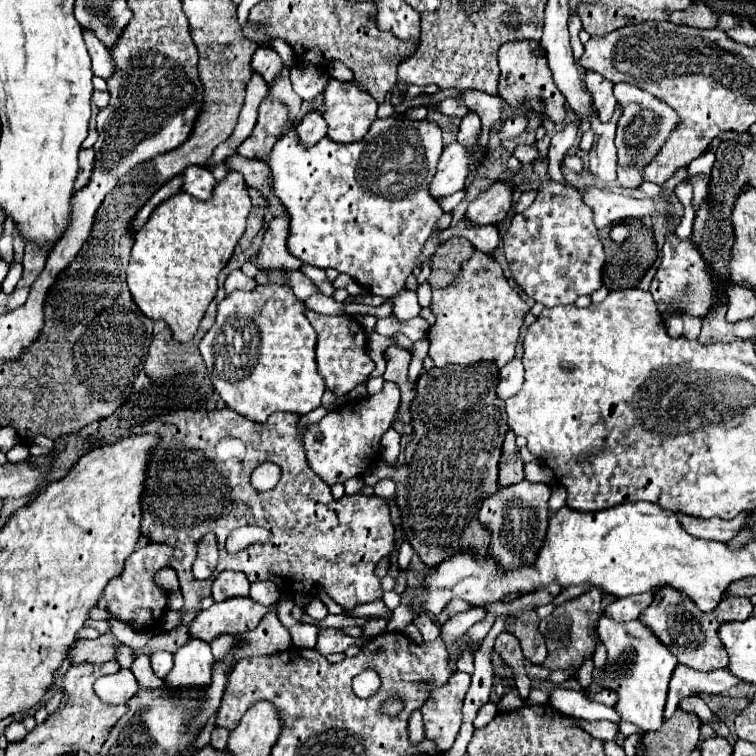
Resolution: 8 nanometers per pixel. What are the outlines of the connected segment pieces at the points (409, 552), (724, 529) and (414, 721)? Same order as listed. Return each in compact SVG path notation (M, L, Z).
M403 541L403 545L400 546L399 555L397 555L397 567L399 567L399 571L407 571L409 569L409 565L411 565L411 557L413 557L413 547L407 543L407 541Z
M743 511L735 519L729 519L729 521L721 517L711 517L711 519L699 519L699 517L689 517L689 515L677 515L677 517L683 529L689 531L691 535L725 543L725 541L731 541L743 527L747 527L751 511Z
M419 708L412 713L409 719L408 733L413 745L418 745L425 737L422 717L421 708Z

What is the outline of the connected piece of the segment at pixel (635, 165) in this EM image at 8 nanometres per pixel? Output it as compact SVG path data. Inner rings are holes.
M633 83L615 85L615 97L617 103L623 103L625 109L625 117L621 117L619 121L619 131L623 131L625 123L625 175L617 175L617 181L621 183L621 187L637 189L643 181L643 167L651 163L651 159L655 159L655 155L661 151L663 143L681 119L665 101Z

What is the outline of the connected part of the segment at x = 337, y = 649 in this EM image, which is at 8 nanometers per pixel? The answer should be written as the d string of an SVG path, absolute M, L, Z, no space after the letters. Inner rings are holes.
M323 629L323 633L317 635L315 649L321 655L329 653L343 653L349 645L355 645L357 637L349 637L343 633L343 629Z

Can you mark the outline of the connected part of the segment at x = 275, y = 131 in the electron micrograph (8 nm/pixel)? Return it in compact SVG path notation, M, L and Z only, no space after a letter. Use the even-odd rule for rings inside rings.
M267 95L263 99L263 103L261 103L259 119L257 119L257 125L255 125L253 133L239 145L237 153L243 155L243 157L249 157L249 159L251 157L263 157L263 155L267 155L267 151L271 151L271 147L273 147L273 141L277 141L281 135L285 135L291 129L291 125L295 125L295 123L289 121L289 109L287 109L287 105L283 101Z

